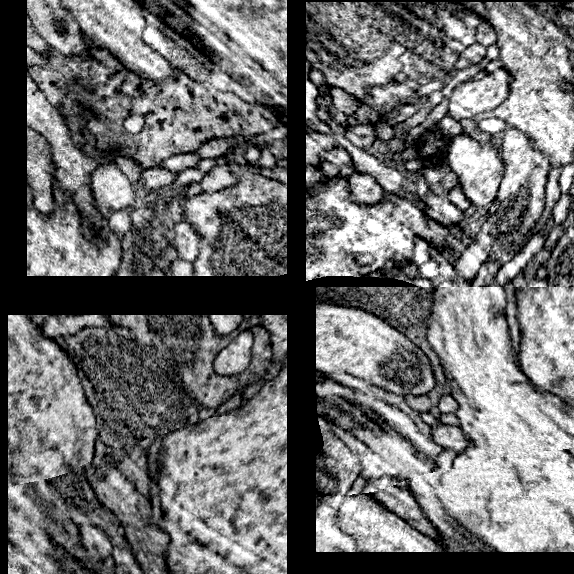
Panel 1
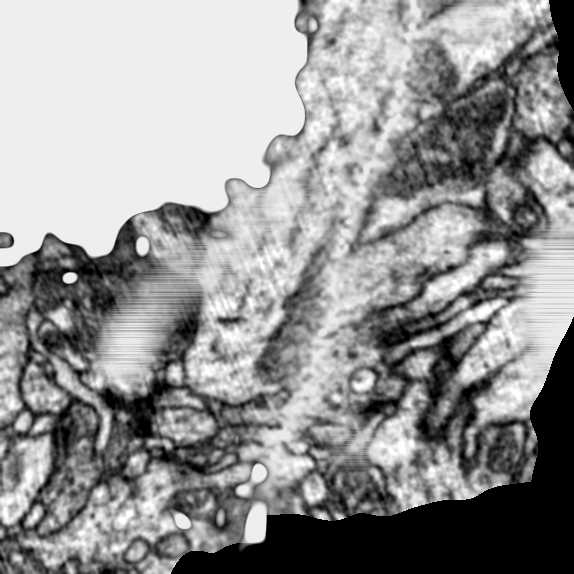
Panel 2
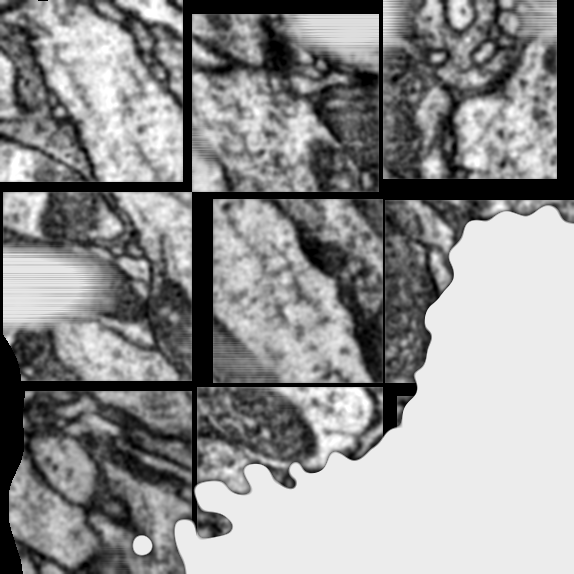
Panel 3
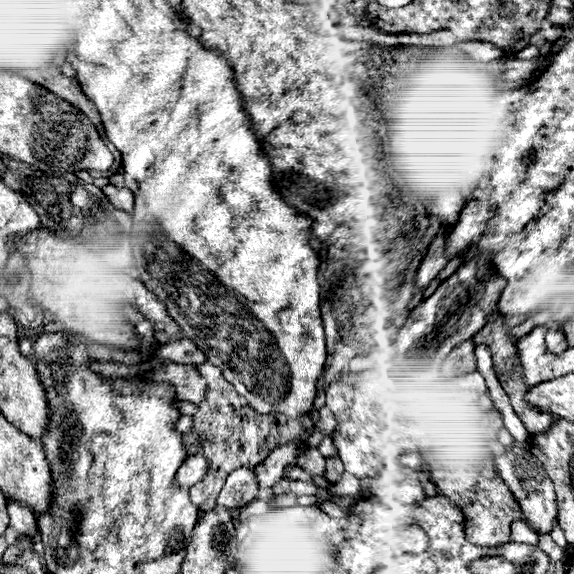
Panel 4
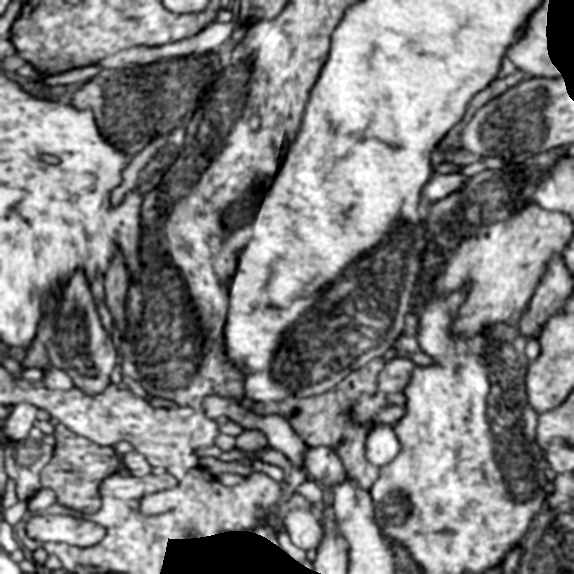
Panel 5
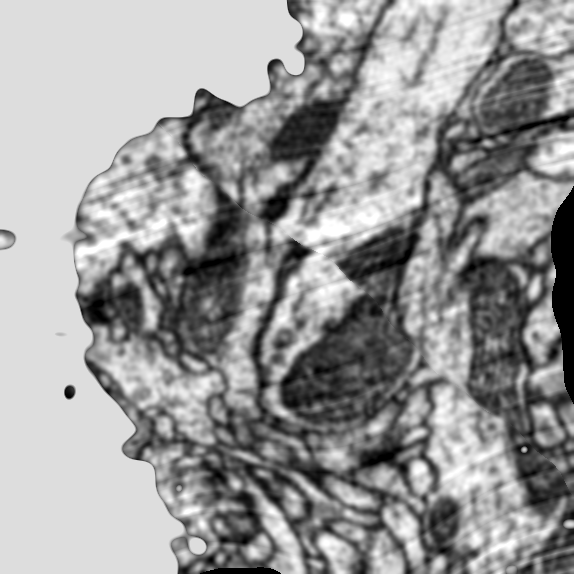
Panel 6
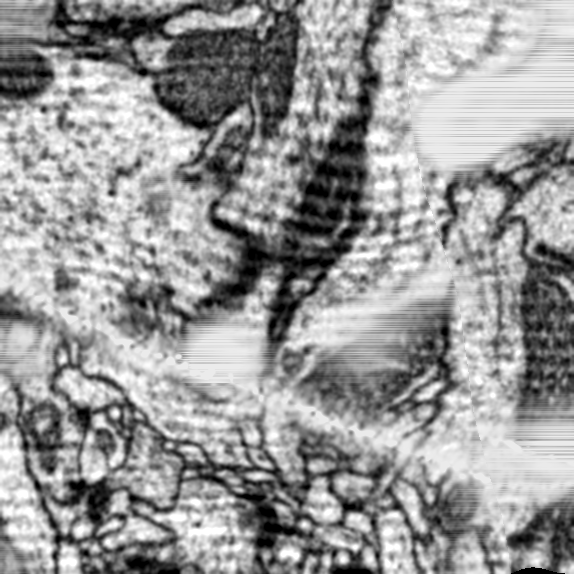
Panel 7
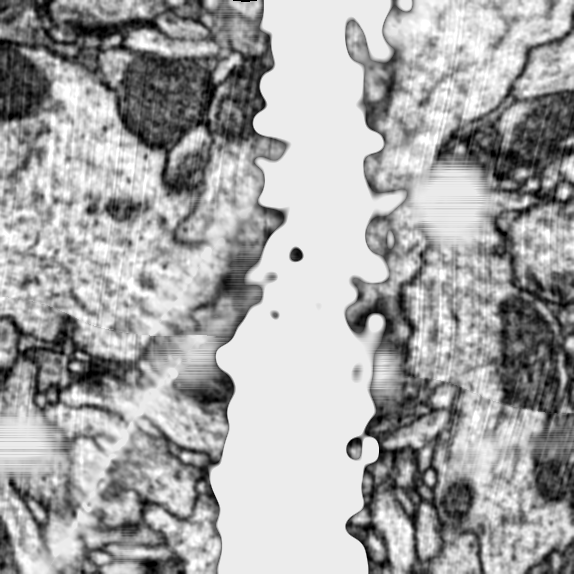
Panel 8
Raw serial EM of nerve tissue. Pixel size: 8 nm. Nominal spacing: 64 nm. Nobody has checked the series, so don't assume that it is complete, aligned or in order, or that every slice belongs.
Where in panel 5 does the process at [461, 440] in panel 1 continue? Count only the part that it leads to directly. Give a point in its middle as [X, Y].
[445, 184]

